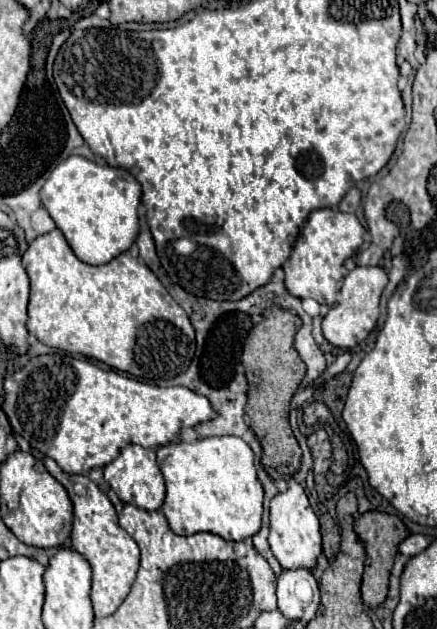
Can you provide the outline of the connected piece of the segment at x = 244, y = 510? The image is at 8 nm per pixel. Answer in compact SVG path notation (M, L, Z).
M207 437L197 443L167 443L157 449L157 465L165 477L167 495L161 511L177 535L201 531L241 541L261 529L263 487L253 465L253 451L239 437Z

